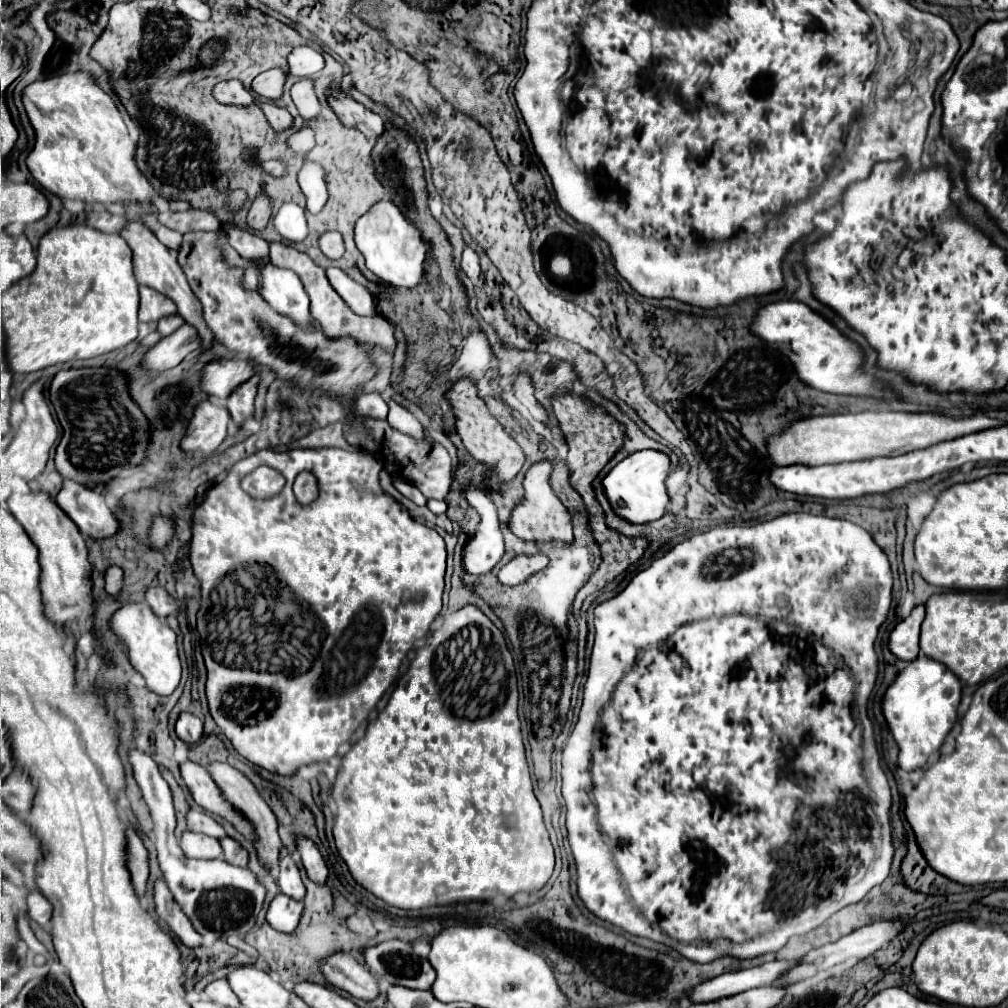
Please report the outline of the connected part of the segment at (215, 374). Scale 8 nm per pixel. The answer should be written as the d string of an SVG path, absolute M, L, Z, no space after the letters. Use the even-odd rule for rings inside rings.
M245 359L211 361L203 373L203 389L223 401L245 381L255 375L255 369Z

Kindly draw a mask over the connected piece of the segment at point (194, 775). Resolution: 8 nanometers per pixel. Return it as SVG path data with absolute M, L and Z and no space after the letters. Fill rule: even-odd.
M183 761L181 775L183 775L183 779L205 779L205 775L209 775L209 771L193 761Z

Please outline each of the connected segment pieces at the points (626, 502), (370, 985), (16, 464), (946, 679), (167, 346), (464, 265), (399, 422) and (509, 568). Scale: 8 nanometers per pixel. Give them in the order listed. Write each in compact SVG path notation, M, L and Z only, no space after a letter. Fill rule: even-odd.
M637 451L629 457L625 457L621 463L617 463L603 479L603 493L607 497L607 501L611 503L613 511L623 517L629 523L651 523L657 521L659 517L663 517L665 507L669 503L669 495L665 491L665 479L669 473L669 457L665 453L659 451Z
M335 953L321 963L321 971L327 977L327 985L333 989L343 989L351 997L371 1001L379 993L379 983L373 973L355 961L349 953Z
M39 379L23 393L21 401L25 405L25 419L21 421L19 429L15 431L15 437L9 441L7 449L3 451L3 459L7 461L7 467L15 475L25 479L27 483L33 481L39 473L43 473L43 469L47 465L47 459L49 459L49 451L51 451L51 447L53 447L53 443L57 439L57 425L53 421L53 415L49 411L47 401L45 401L43 385L45 385L45 381Z
M925 655L911 661L893 681L885 693L883 713L889 729L899 743L899 767L903 771L925 769L929 757L939 751L947 733L957 719L957 705L961 699L961 683L949 669Z
M183 323L173 335L163 337L151 351L145 355L143 365L151 371L165 371L175 365L179 365L189 353L197 351L201 347L201 337L197 335L197 329L193 329L189 323Z
M465 247L465 249L463 249L463 255L461 255L461 271L463 271L465 275L469 275L471 281L477 281L479 273L481 273L479 257L477 257L477 253L475 253L471 247Z
M387 399L387 403L389 403L389 415L387 415L387 419L389 419L389 423L395 427L395 429L399 429L399 431L405 431L407 435L423 435L421 433L421 423L417 421L417 417L409 411L409 409L405 409L403 405L399 405L397 401L393 401L393 399Z
M543 553L530 557L529 555L519 555L499 569L499 581L503 585L519 585L527 577L544 569L548 564L549 558Z

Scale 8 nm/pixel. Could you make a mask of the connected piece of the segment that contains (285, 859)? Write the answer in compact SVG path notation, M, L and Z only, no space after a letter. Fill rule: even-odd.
M287 853L281 855L281 871L279 871L279 877L277 877L277 883L279 883L279 889L281 893L289 895L291 899L297 899L301 901L305 897L305 885L301 881L301 873L299 873L299 867L291 861L291 857Z

